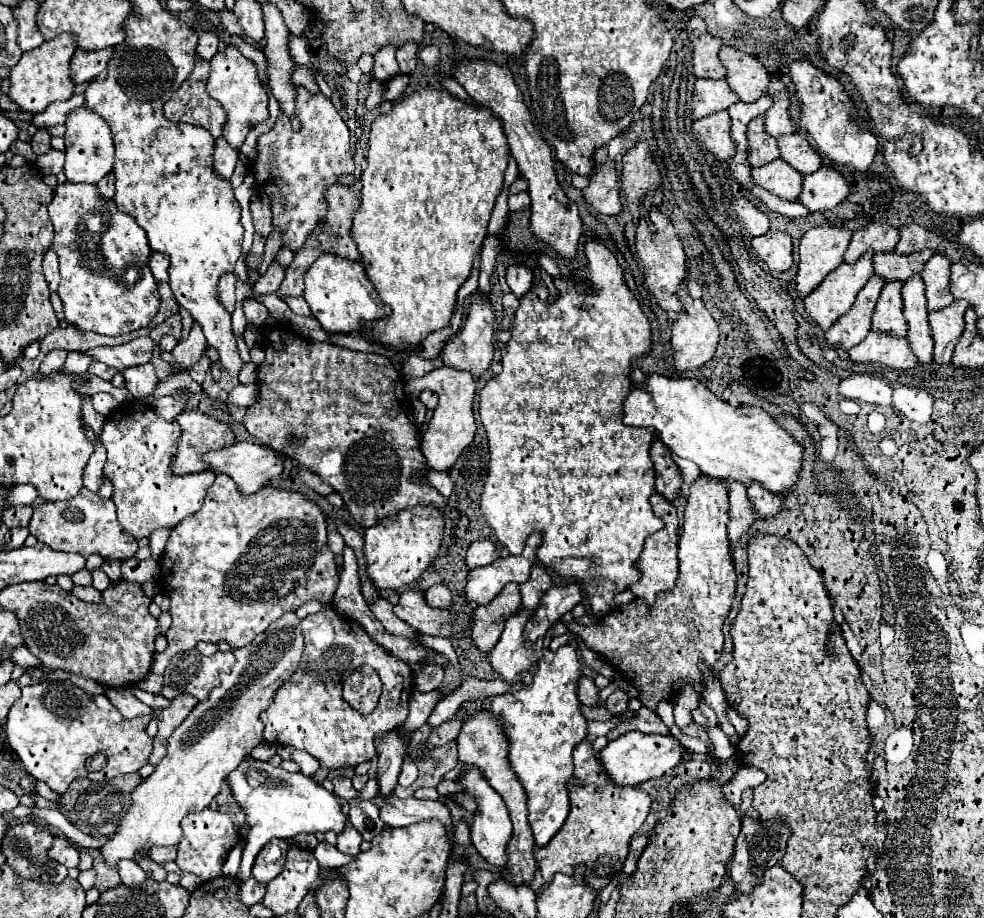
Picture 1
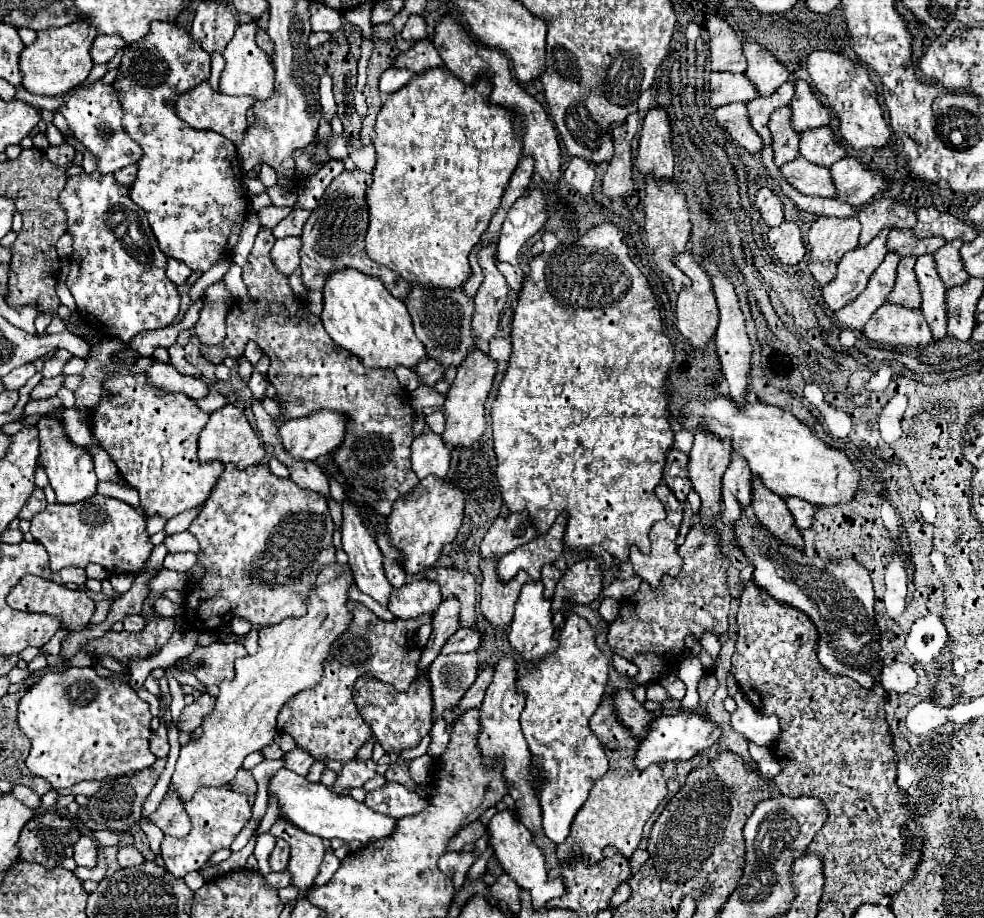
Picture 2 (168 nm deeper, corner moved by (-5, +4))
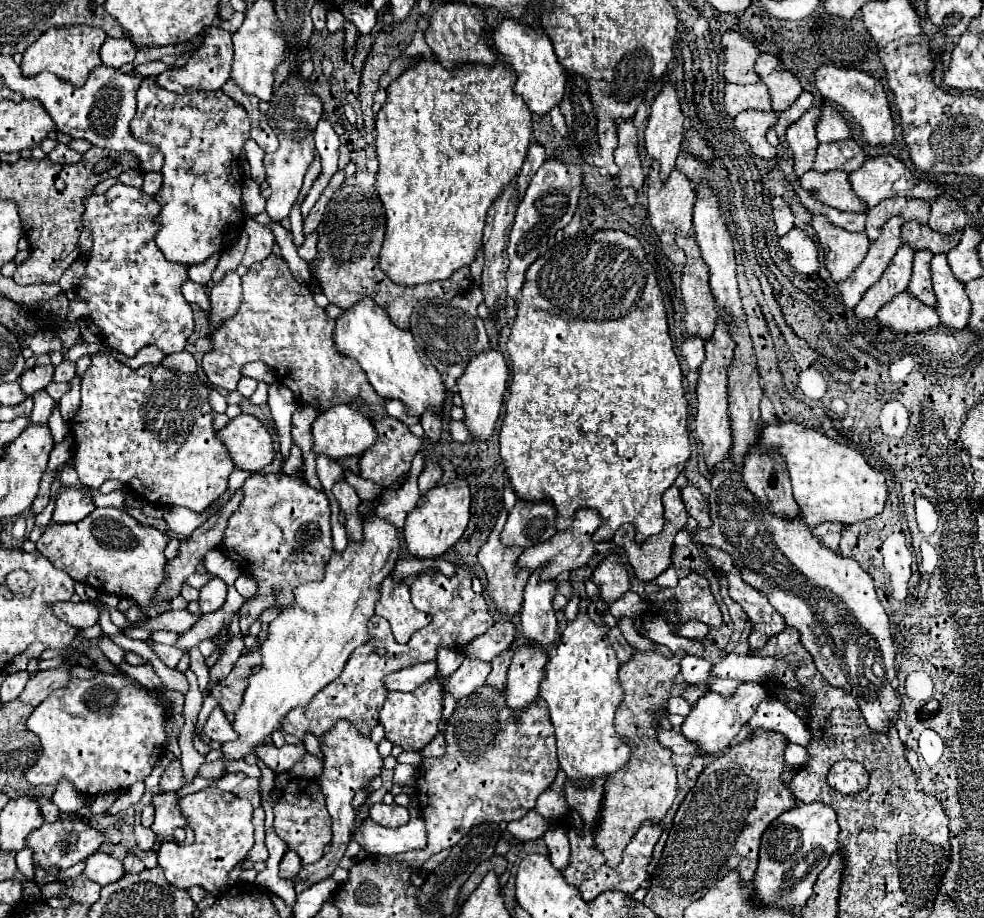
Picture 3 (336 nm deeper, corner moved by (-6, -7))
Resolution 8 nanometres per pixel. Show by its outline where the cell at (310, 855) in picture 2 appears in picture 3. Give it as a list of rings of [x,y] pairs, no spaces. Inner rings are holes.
[[[292,779],[282,789],[280,801],[274,807],[274,831],[288,845],[288,849],[296,851],[302,859],[302,865],[316,863],[324,855],[324,847],[330,843],[330,815],[324,805],[324,795],[320,785],[314,779]]]

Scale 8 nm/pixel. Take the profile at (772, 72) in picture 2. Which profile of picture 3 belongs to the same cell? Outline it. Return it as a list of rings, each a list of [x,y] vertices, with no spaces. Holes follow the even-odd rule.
[[[762,53],[756,59],[756,73],[768,87],[774,111],[788,109],[788,105],[802,93],[798,79],[774,55]]]

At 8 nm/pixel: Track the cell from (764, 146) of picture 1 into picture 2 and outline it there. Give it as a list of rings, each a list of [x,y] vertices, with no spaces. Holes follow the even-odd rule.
[[[783,106],[779,112],[773,112],[769,118],[769,130],[773,134],[773,152],[775,152],[775,164],[783,166],[799,156],[799,136],[791,126],[791,108]]]

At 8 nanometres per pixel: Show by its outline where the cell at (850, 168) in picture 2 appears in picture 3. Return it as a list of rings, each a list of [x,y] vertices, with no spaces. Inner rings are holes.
[[[882,155],[882,157],[872,157],[872,159],[866,159],[864,165],[858,169],[858,171],[852,171],[848,175],[848,181],[852,185],[852,191],[858,195],[858,199],[862,203],[866,203],[868,209],[876,207],[880,201],[884,199],[892,199],[892,197],[908,197],[908,199],[914,199],[914,197],[920,197],[920,199],[934,199],[940,195],[940,189],[938,187],[932,187],[928,179],[922,179],[918,177],[916,173],[912,175],[906,165],[896,159],[894,155]]]

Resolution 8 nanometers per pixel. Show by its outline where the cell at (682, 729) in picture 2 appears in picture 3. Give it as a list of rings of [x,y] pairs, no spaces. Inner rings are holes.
[[[740,683],[732,697],[722,697],[714,691],[708,691],[690,711],[690,715],[682,723],[682,735],[700,747],[702,755],[716,755],[724,751],[738,731],[746,725],[746,721],[754,715],[758,703],[766,699],[766,691],[760,683]]]

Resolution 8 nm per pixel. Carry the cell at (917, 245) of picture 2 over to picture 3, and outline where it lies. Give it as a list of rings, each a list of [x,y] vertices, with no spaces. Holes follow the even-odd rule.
[[[904,223],[900,237],[902,237],[902,243],[910,245],[914,251],[930,251],[932,255],[948,253],[960,241],[960,233],[948,237],[948,235],[940,235],[940,233],[932,231],[928,225],[920,225],[920,223]]]

